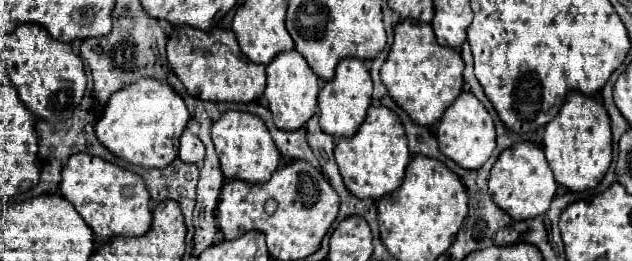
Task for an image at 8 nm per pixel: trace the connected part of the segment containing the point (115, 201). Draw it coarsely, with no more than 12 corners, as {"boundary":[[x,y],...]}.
{"boundary":[[92,154],[62,168],[60,194],[96,236],[152,226],[142,176]]}

